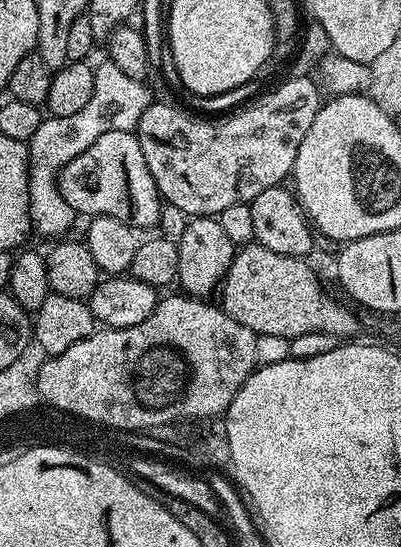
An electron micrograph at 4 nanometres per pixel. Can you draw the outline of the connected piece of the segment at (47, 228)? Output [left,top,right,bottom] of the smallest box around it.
[27,60,152,236]

